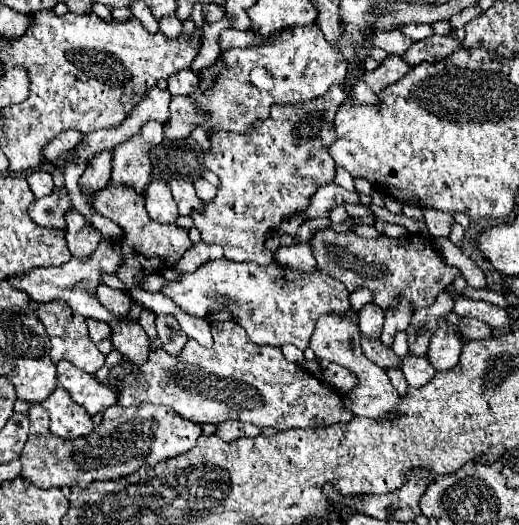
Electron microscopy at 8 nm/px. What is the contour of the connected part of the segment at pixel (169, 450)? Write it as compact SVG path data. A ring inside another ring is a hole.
M33 404L29 410L31 432L21 450L21 478L29 480L39 488L63 488L79 486L87 488L95 480L113 480L137 472L141 466L155 466L161 460L175 458L191 450L201 436L201 426L181 418L169 406L111 406L103 414L103 424L97 426L87 438L59 438L47 432L47 412ZM107 420L107 422L105 422ZM109 424L109 428L105 426Z

